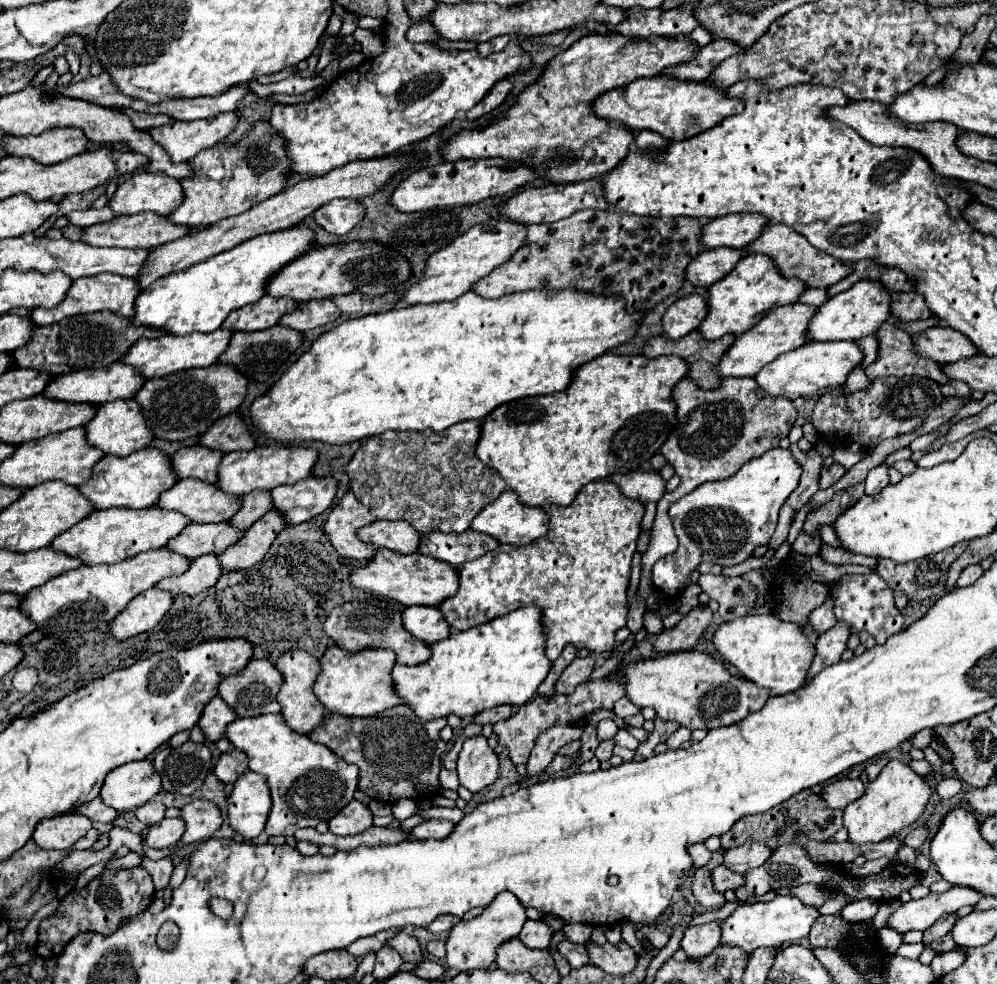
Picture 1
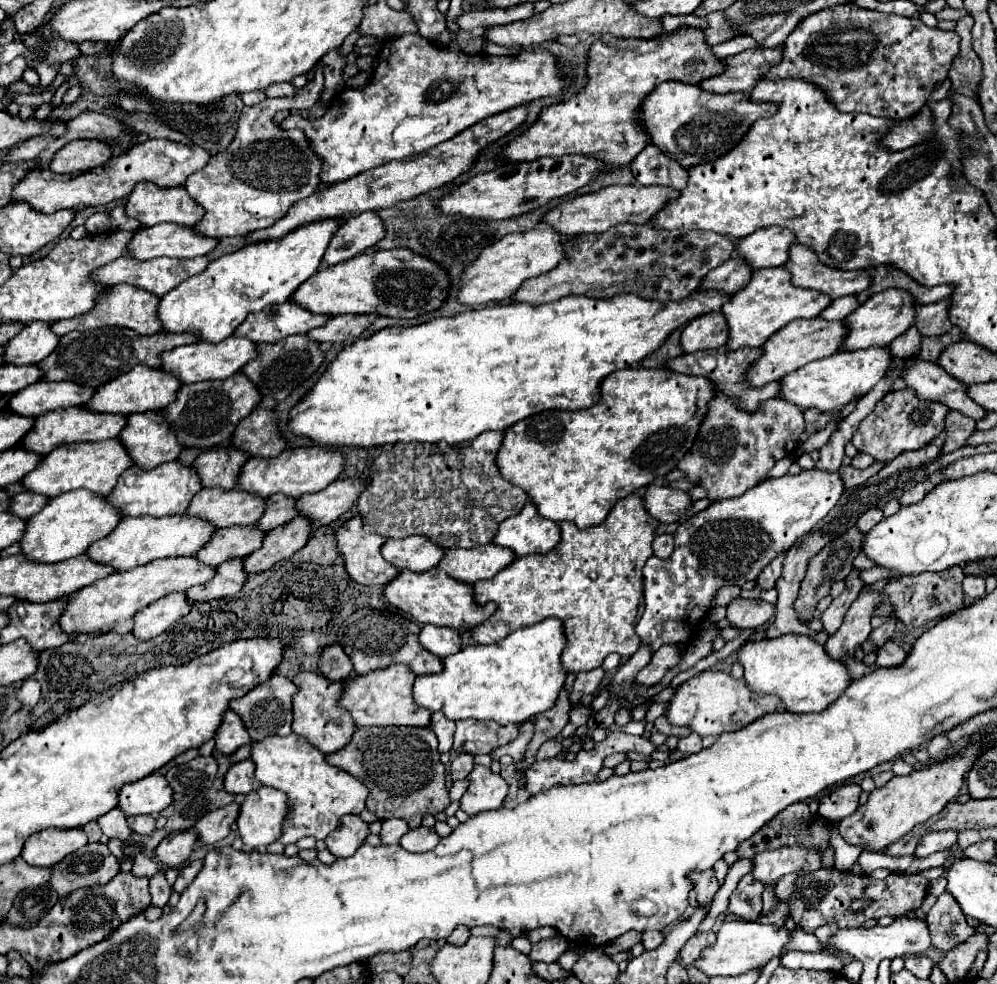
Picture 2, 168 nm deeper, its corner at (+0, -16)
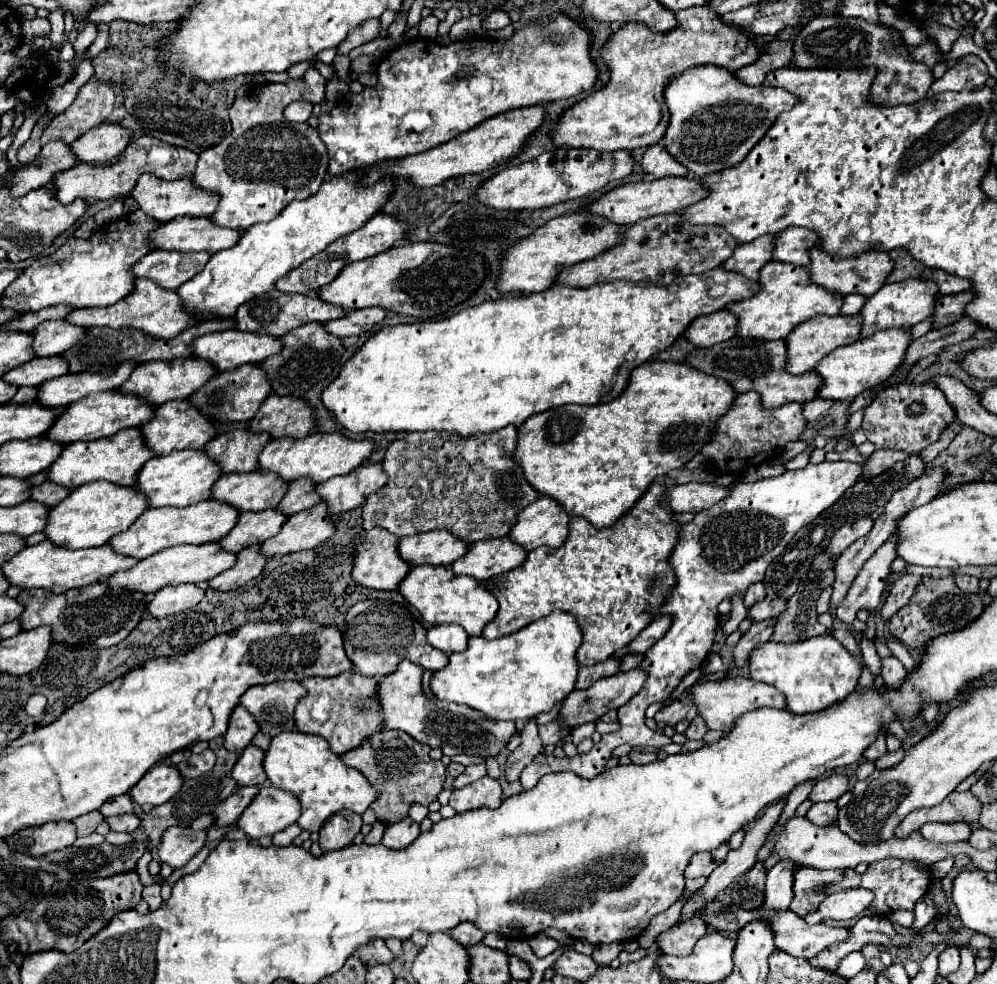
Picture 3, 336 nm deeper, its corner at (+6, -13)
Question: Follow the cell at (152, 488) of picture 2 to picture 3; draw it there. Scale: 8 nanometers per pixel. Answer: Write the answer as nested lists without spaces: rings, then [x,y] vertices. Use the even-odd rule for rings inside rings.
[[[183,449],[173,451],[165,457],[151,457],[137,473],[133,489],[147,497],[149,507],[187,507],[209,499],[209,489],[213,487],[213,481],[217,481],[219,475],[221,473],[213,469],[213,461],[209,461],[209,457],[205,457],[203,451]]]

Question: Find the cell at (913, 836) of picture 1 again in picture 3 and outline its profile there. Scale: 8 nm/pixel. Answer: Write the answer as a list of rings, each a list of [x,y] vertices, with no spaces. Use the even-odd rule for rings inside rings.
[[[927,823],[919,833],[931,843],[959,843],[969,839],[971,829],[965,823]]]

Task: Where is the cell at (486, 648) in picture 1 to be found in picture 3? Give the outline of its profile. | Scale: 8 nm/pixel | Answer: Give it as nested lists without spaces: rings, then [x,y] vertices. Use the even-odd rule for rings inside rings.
[[[565,611],[533,621],[519,633],[489,641],[485,637],[469,637],[467,649],[451,653],[445,669],[431,677],[431,693],[449,703],[463,703],[485,713],[489,719],[517,721],[531,719],[549,711],[557,701],[565,699],[575,689],[577,661],[575,651],[581,643],[581,629]]]

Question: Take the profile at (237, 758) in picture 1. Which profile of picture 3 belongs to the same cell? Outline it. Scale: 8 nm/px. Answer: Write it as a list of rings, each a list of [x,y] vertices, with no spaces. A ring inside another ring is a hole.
[[[249,745],[247,749],[243,749],[239,753],[239,759],[231,771],[233,773],[231,777],[235,779],[237,785],[241,785],[241,787],[257,785],[259,787],[267,781],[265,771],[261,769],[261,757],[263,757],[263,751],[253,747],[253,745]]]

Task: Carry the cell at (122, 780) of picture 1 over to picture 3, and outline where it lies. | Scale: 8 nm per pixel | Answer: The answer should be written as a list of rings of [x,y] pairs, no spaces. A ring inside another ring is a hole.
[[[155,765],[151,767],[143,779],[129,791],[135,803],[143,805],[163,805],[171,797],[175,797],[181,789],[181,775],[177,775],[175,767],[165,767],[165,765]]]

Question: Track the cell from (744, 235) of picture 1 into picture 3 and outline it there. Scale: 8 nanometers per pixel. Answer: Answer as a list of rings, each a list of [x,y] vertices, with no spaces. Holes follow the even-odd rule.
[[[787,227],[773,239],[773,259],[793,265],[809,265],[807,249],[817,243],[817,235],[805,227]]]

